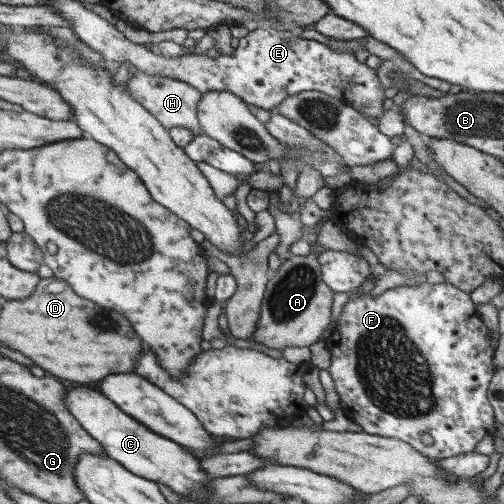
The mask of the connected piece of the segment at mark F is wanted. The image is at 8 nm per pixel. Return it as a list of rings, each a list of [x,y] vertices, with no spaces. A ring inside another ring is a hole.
[[[424,282],[419,286],[411,286],[411,288],[409,286],[397,286],[387,289],[374,297],[366,294],[347,301],[340,312],[337,324],[324,340],[331,362],[327,370],[339,398],[340,410],[343,416],[359,424],[365,434],[401,440],[429,459],[447,460],[457,454],[473,451],[475,444],[479,440],[485,438],[487,434],[492,435],[494,432],[494,414],[487,400],[487,390],[495,369],[492,361],[495,345],[491,342],[489,334],[489,330],[476,314],[469,293],[463,292],[461,289],[445,282],[437,284]],[[423,432],[427,432],[433,439],[431,445],[424,445],[421,442],[420,437]]]

